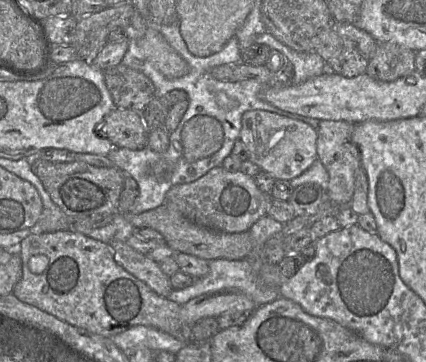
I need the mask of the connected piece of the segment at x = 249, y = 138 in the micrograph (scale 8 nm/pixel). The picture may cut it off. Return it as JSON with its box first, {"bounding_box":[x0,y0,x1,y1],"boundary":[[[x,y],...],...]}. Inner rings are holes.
{"bounding_box":[239,110,317,180],"boundary":[[[264,110],[242,115],[239,139],[248,151],[248,159],[275,179],[288,180],[304,173],[317,157],[317,131],[312,126]]]}

